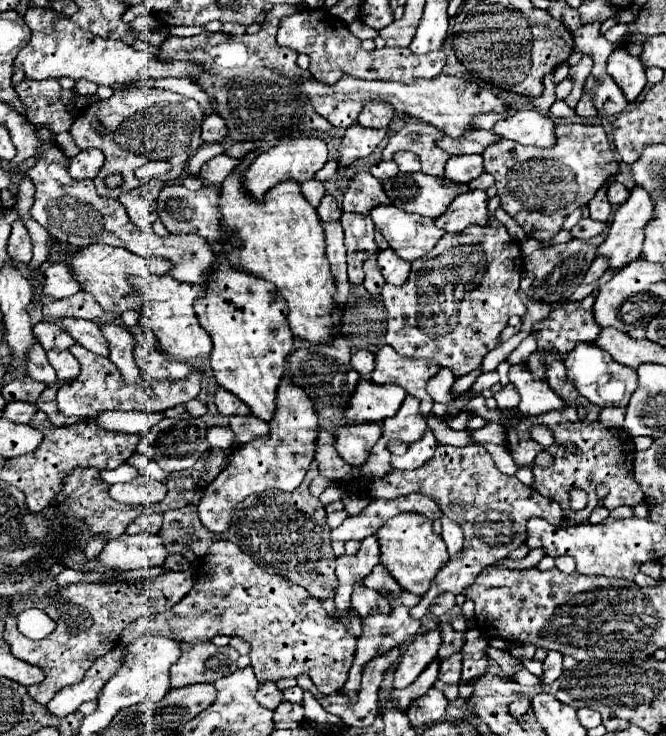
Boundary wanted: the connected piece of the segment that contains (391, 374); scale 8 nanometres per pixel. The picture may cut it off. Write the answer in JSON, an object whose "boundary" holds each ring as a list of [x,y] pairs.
{"boundary":[[[384,345],[376,351],[374,371],[370,373],[372,383],[394,383],[408,391],[408,395],[420,399],[420,414],[432,411],[432,399],[426,393],[426,381],[440,369],[436,361],[410,361],[400,357],[390,345]]]}

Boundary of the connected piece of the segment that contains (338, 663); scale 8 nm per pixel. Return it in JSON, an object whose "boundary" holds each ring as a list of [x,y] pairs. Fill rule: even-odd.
{"boundary":[[[214,541],[208,549],[202,571],[198,569],[198,577],[190,593],[176,603],[172,609],[164,613],[156,613],[152,617],[142,617],[134,623],[130,623],[124,631],[120,641],[132,643],[136,637],[142,635],[164,635],[172,637],[180,643],[200,643],[210,641],[214,635],[236,635],[250,643],[250,659],[254,673],[260,683],[264,681],[278,681],[284,677],[296,677],[300,673],[308,673],[314,685],[320,693],[328,695],[344,687],[348,679],[348,669],[354,659],[356,651],[356,637],[350,635],[342,623],[334,621],[320,605],[318,599],[310,597],[300,585],[288,581],[286,577],[276,577],[270,573],[264,573],[240,547],[236,547],[230,541]]]}

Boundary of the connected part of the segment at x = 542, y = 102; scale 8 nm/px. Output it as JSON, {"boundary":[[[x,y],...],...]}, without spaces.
{"boundary":[[[548,75],[546,77],[546,81],[544,81],[544,93],[540,95],[540,97],[528,97],[528,101],[530,101],[530,105],[532,107],[536,107],[538,111],[542,111],[542,113],[546,113],[550,107],[552,107],[552,103],[556,101],[556,95],[554,95],[554,83],[552,83],[552,75]]]}

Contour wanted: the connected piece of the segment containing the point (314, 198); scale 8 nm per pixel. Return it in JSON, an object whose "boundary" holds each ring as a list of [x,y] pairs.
{"boundary":[[[312,179],[312,181],[304,181],[302,183],[302,193],[304,193],[304,197],[308,199],[308,203],[312,207],[318,207],[320,201],[322,201],[322,197],[326,195],[326,189],[324,189],[324,185],[320,181]]]}

